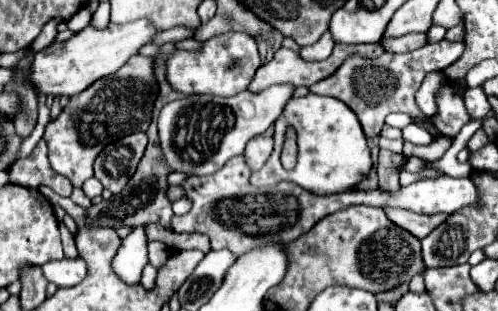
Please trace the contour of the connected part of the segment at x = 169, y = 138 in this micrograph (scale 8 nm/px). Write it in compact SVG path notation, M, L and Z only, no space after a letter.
M278 84L258 94L244 90L230 98L202 94L168 102L158 116L158 136L166 166L188 176L214 174L232 156L242 154L248 140L264 134L278 120L292 92L294 86Z

